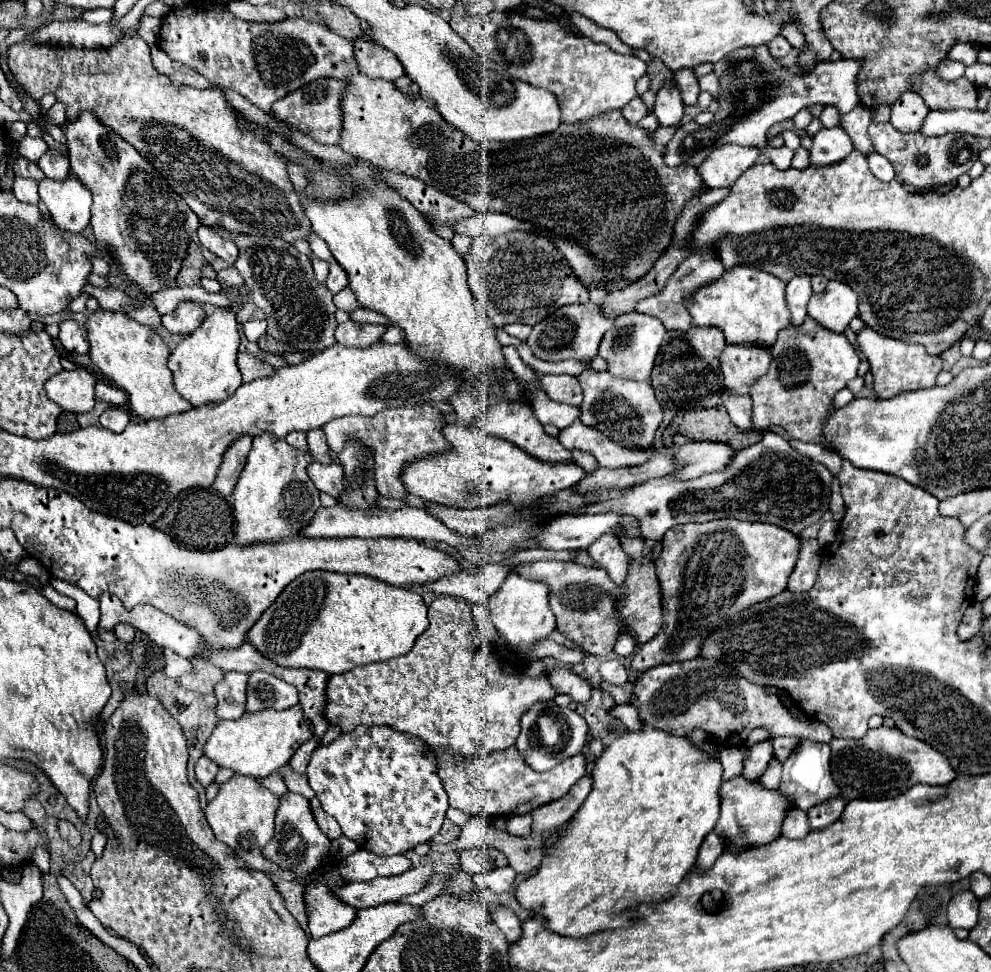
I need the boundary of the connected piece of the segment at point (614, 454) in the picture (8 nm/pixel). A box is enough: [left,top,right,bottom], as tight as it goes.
[558,420,656,468]

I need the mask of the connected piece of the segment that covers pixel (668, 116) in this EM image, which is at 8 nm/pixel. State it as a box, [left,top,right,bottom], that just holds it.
[654,84,684,126]

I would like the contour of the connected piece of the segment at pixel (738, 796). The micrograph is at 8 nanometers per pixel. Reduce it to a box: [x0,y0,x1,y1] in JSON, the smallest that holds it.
[714,776,788,850]

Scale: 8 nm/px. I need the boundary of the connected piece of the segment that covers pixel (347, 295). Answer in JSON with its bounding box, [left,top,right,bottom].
[332,288,360,312]

